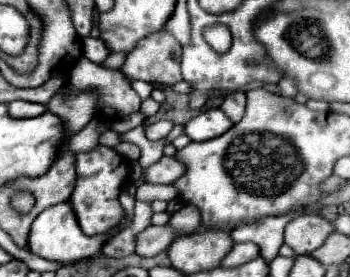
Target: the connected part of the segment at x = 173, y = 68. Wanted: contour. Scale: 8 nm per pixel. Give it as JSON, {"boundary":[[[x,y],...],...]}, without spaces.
{"boundary":[[[156,32],[142,38],[128,54],[122,72],[138,76],[150,84],[176,84],[180,74],[180,44],[168,32]]]}

